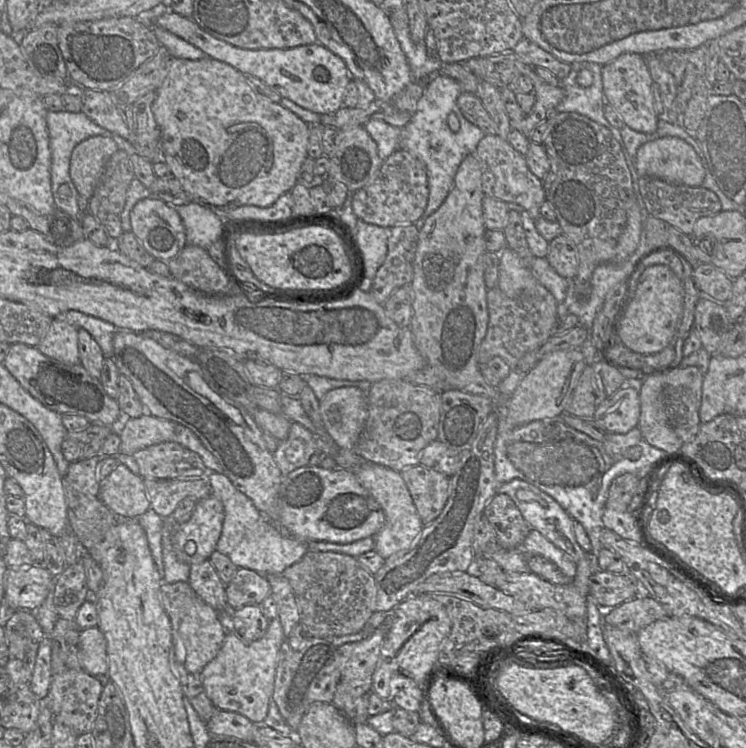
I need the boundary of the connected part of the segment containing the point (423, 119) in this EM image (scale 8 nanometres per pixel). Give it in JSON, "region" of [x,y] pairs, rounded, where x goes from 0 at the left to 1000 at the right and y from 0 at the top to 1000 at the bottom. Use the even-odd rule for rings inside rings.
{"region":[[[586,99],[571,112],[558,148],[543,168],[532,170],[504,159],[496,159],[487,167],[504,190],[512,214],[519,213],[531,201],[543,201],[570,221],[575,261],[568,285],[555,298],[560,307],[595,270],[607,249],[615,221],[626,207],[637,205],[642,189],[650,182],[645,172],[630,164],[615,147],[611,135],[619,122],[614,108]]]}

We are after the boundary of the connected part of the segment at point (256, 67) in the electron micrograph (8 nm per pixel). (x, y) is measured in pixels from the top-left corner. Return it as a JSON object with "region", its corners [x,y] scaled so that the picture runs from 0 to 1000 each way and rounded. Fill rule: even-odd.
{"region":[[[231,15],[210,20],[206,32],[269,66],[279,76],[300,83],[326,99],[346,103],[379,131],[389,132],[412,147],[441,152],[460,142],[460,127],[472,107],[471,100],[460,79],[425,55],[393,64],[327,66],[283,48],[255,24]]]}

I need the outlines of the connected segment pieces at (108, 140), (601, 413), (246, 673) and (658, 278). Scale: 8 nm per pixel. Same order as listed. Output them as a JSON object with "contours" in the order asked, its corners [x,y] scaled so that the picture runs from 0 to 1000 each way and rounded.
{"contours":[[[[125,182],[107,190],[97,202],[92,231],[105,258],[119,266],[145,213],[158,199],[150,183]]],[[[836,516],[800,543],[795,561],[816,579],[838,580],[854,571],[857,556],[857,523]]],[[[374,828],[362,830],[355,850],[347,856],[327,856],[314,845],[306,845],[291,877],[268,898],[275,925],[294,949],[320,953],[340,967],[355,964],[365,937],[373,873],[383,850]]],[[[874,354],[859,366],[843,409],[832,433],[830,448],[834,459],[853,472],[878,473],[887,469],[901,455],[913,432],[916,416],[916,384],[903,362],[893,354]]]]}

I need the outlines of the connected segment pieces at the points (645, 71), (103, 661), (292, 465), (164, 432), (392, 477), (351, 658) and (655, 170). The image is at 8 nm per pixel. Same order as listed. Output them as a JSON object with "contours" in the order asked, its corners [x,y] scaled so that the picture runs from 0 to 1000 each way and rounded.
{"contours":[[[[835,71],[808,87],[806,99],[812,140],[820,142],[846,172],[866,179],[877,178],[885,156],[878,150],[875,107],[865,76],[853,71]]],[[[133,840],[107,841],[106,848],[106,884],[110,894],[133,906],[145,910],[145,880],[142,856]]],[[[391,564],[385,587],[374,590],[365,607],[379,639],[383,639],[394,628],[413,623],[416,611],[422,606],[429,606],[425,600],[424,583],[401,566]]],[[[194,552],[184,559],[166,559],[161,568],[151,571],[151,575],[161,584],[160,607],[177,610],[201,595],[236,591],[264,606],[280,632],[296,632],[288,611],[275,599],[261,579],[233,563]]],[[[497,618],[485,619],[475,635],[509,675],[516,689],[513,706],[501,717],[503,737],[515,747],[551,734],[568,702],[536,631]]],[[[520,832],[493,853],[453,865],[452,888],[457,897],[456,913],[484,918],[491,926],[497,925],[499,904],[519,844]]],[[[893,182],[857,197],[851,225],[858,237],[873,235],[897,245],[940,250],[945,226],[930,198],[917,187]]]]}

